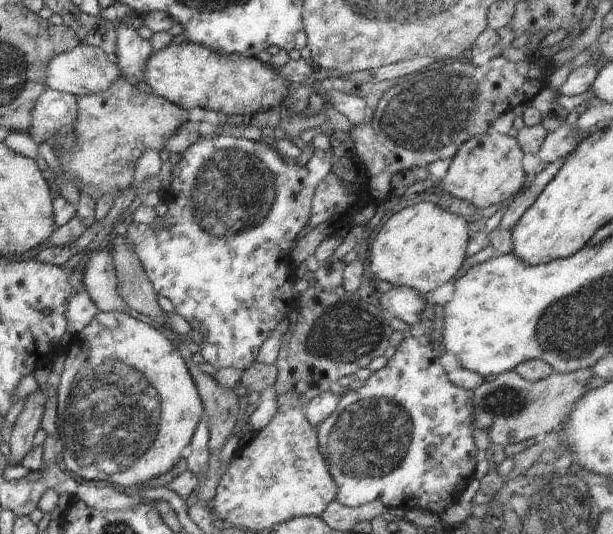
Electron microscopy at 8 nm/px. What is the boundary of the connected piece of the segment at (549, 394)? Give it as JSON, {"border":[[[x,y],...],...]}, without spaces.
{"border":[[[592,368],[573,372],[552,372],[552,375],[531,382],[520,377],[514,370],[500,374],[497,379],[485,382],[473,390],[473,425],[488,431],[491,443],[512,445],[526,439],[538,440],[548,433],[560,433],[575,403],[588,391],[588,383],[594,377]]]}

